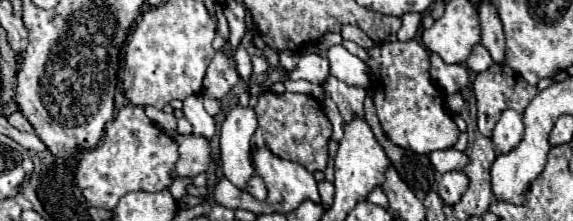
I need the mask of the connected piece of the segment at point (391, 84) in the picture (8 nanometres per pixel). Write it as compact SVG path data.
M417 40L389 42L375 46L369 52L369 72L373 80L373 102L377 116L389 140L405 150L417 154L429 154L435 150L451 148L459 130L445 108L445 96L433 86L429 76L429 52Z

